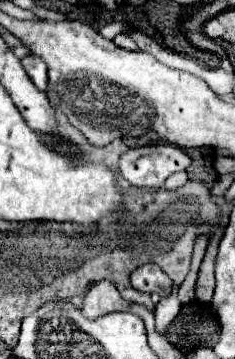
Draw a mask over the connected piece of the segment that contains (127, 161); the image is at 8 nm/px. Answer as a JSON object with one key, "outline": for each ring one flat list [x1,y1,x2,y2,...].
{"outline":[[175,144,133,148,127,150,119,160,121,176,131,186,147,190,159,190,173,172,187,170,189,166,191,156]]}

